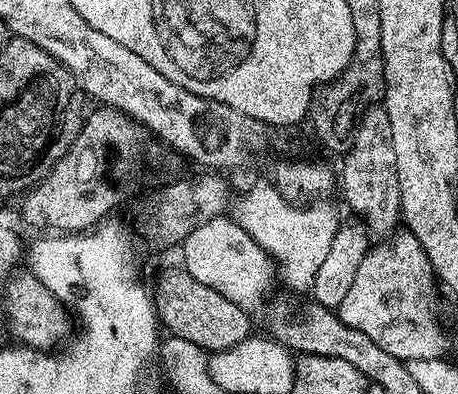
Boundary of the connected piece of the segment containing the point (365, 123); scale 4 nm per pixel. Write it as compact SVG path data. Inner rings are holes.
M370 106L361 113L361 119L357 122L352 141L343 159L345 161L341 164L341 172L339 168L339 192L341 188L342 198L357 215L354 217L359 218L360 223L364 224L374 237L385 235L388 237L401 220L401 191L399 174L395 170L395 145L391 143L391 118L387 118L384 107Z

